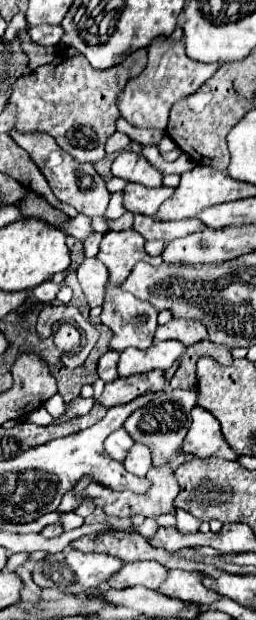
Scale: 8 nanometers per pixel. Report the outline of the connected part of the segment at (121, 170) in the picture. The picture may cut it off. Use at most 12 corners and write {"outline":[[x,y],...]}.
{"outline":[[121,152],[111,174],[147,188],[163,176],[141,154]]}

